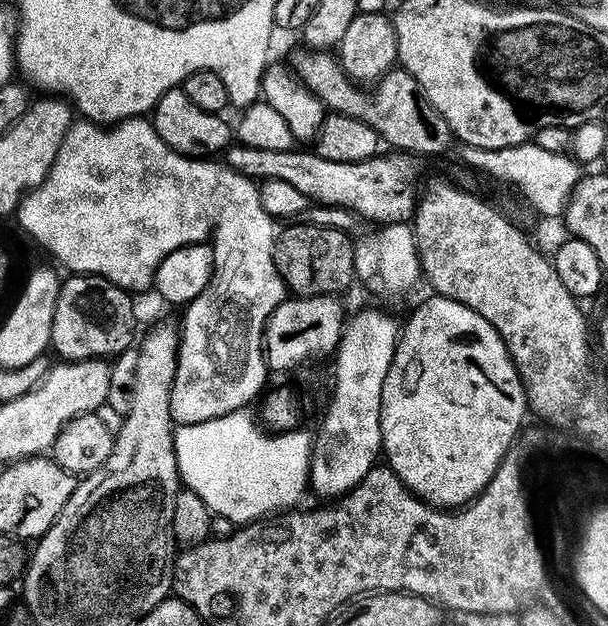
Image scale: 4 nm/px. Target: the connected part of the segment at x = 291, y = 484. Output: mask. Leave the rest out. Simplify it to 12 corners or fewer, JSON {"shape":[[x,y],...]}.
{"shape":[[244,409],[200,423],[178,475],[232,525],[295,508],[310,439]]}

